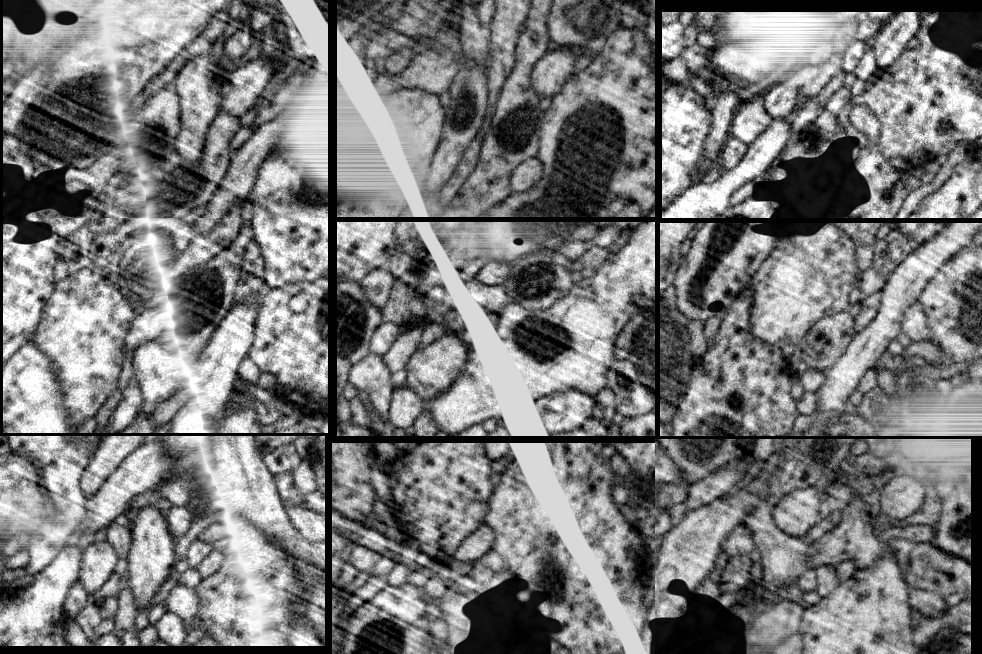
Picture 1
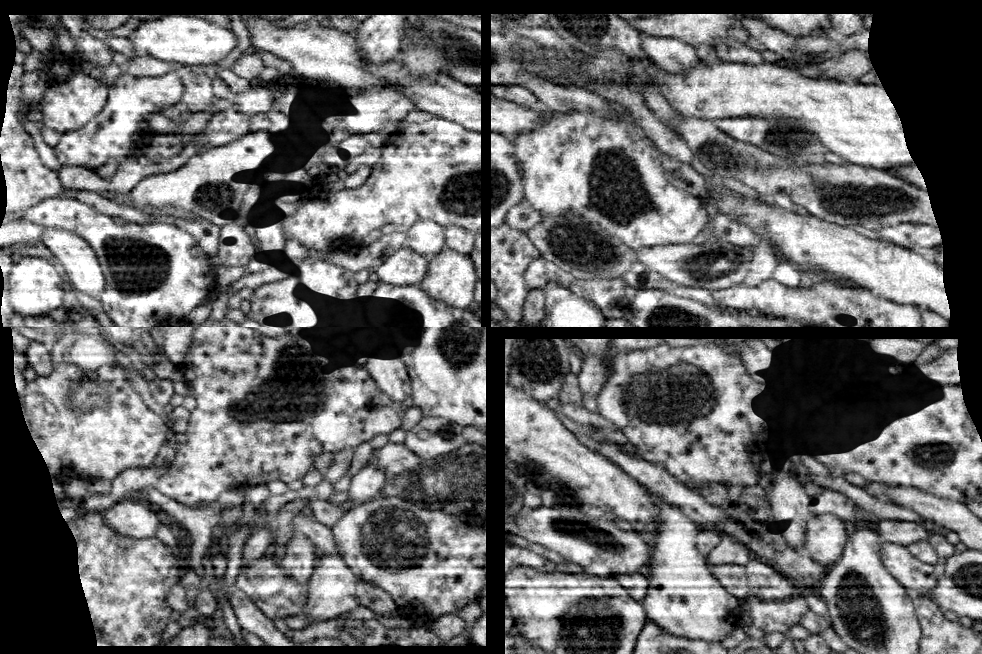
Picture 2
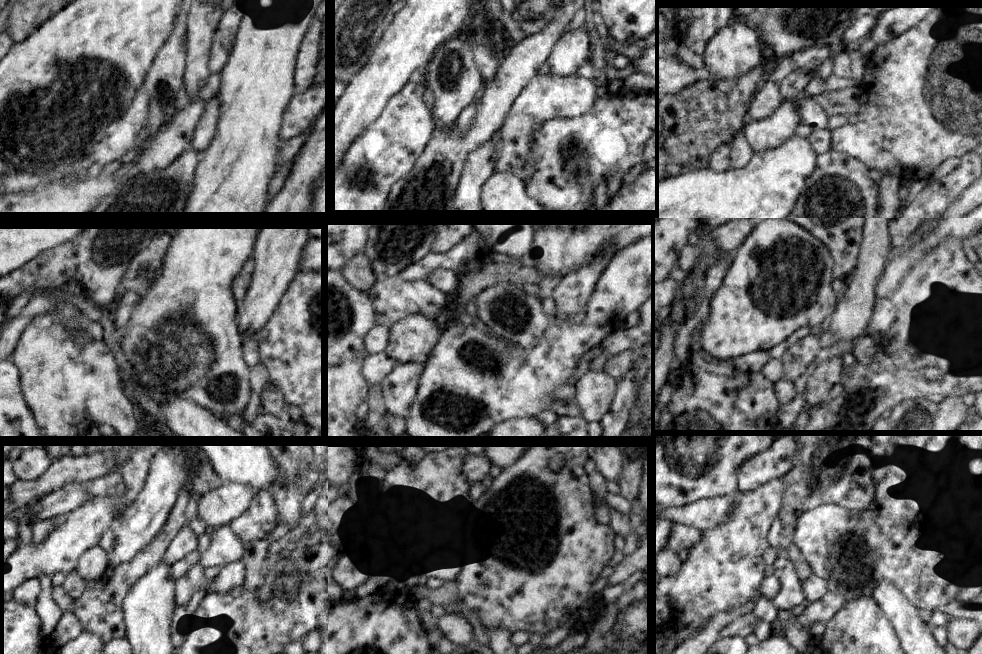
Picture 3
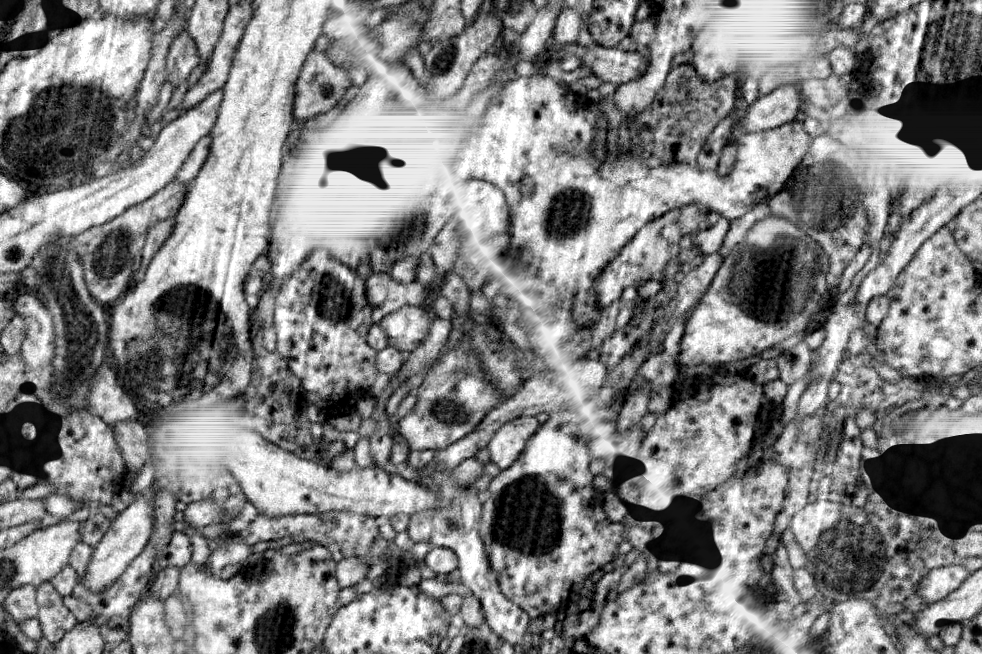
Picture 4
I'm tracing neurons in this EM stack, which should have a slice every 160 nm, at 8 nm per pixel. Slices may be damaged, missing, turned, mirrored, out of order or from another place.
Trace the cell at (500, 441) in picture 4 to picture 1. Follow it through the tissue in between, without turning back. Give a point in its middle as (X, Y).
(564, 411)

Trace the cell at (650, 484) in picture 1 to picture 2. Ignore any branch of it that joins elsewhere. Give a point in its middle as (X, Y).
(394, 458)

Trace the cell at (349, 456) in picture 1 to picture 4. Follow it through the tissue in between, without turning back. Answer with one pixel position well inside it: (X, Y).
(322, 316)

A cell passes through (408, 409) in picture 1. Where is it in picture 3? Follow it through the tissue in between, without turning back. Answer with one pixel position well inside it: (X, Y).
(399, 389)

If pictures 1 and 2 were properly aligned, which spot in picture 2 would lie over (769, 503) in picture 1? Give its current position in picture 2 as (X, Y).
(338, 624)

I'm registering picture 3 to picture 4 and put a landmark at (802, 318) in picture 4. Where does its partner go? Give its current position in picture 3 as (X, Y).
(805, 318)

